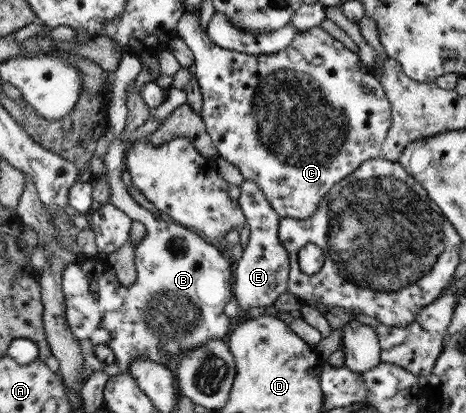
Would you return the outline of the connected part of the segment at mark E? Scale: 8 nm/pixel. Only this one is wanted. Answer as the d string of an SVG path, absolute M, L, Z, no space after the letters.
M244 180L238 202L246 216L247 225L250 225L250 235L242 256L233 261L232 291L240 317L247 318L248 313L252 313L256 307L270 307L280 293L288 292L290 260L278 235L281 215L270 207L262 189L254 181Z

